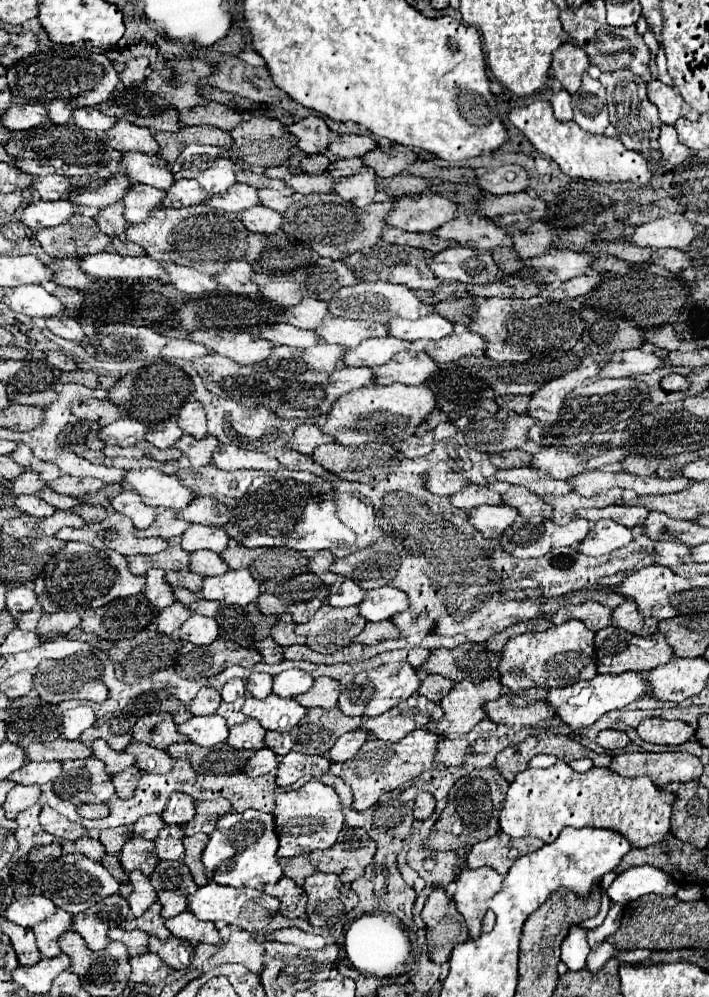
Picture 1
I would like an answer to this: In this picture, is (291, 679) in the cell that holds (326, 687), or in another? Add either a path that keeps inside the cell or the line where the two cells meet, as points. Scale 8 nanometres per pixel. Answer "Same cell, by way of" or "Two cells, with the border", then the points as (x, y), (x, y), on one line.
Two cells, with the border (296, 697), (300, 694), (304, 694), (304, 692), (308, 692), (308, 690), (310, 690), (310, 688), (312, 688), (312, 686), (314, 685), (315, 679)

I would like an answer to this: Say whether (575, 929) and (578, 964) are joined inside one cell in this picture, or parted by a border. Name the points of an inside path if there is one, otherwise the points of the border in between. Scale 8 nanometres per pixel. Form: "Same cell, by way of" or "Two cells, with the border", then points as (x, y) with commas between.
Same cell, by way of (576, 947)

